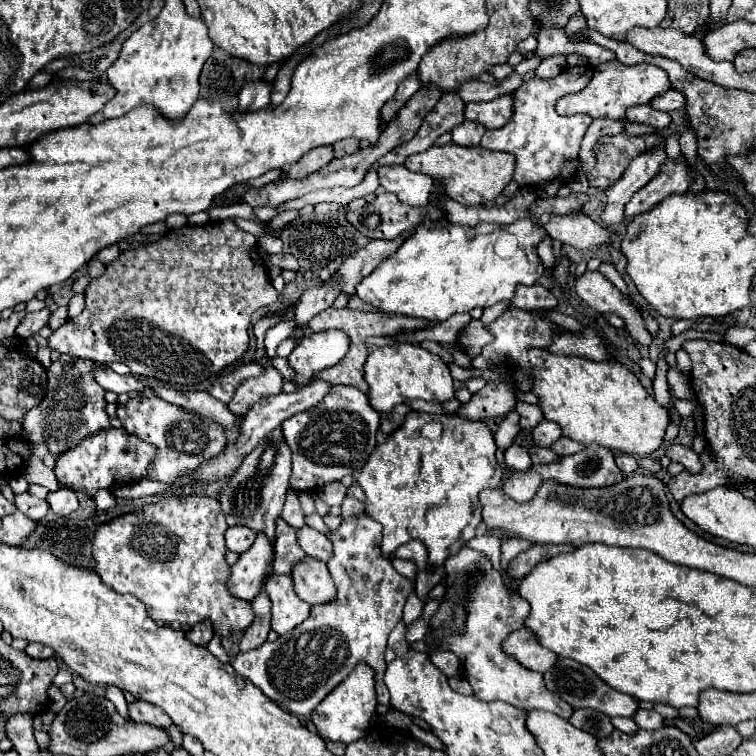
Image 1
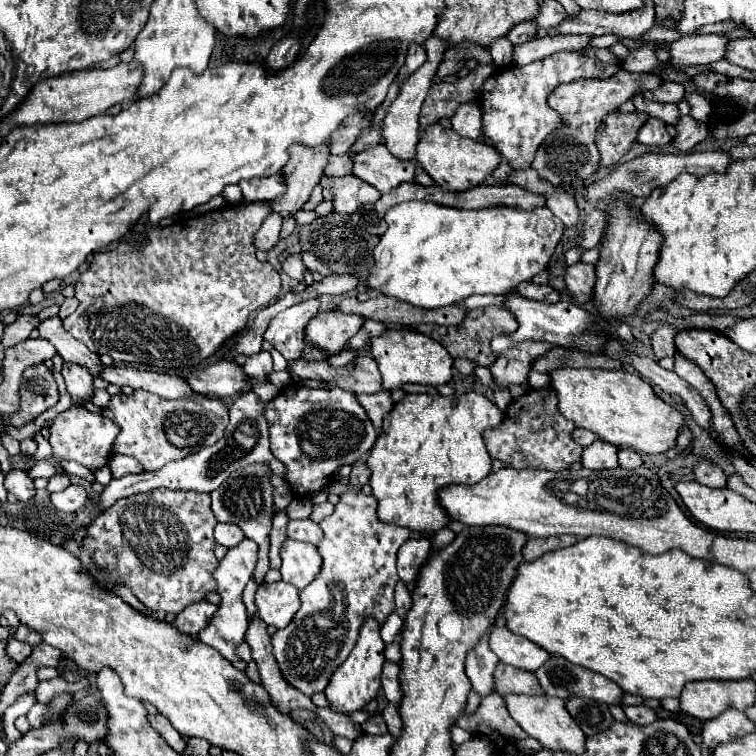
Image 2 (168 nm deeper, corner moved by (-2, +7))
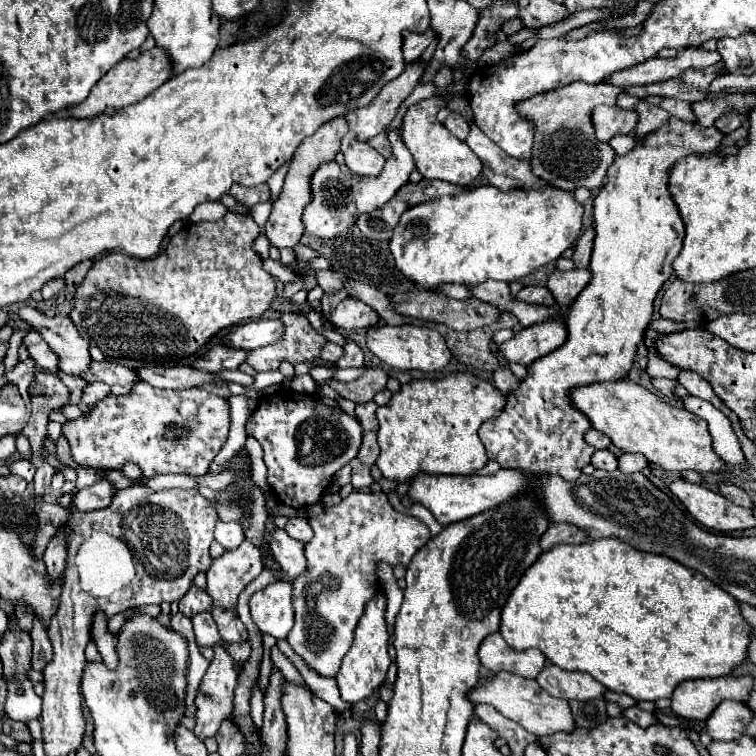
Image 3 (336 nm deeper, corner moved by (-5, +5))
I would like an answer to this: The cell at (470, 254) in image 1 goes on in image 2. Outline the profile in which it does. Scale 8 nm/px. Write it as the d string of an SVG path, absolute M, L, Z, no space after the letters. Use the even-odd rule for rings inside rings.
M407 201L391 207L385 221L389 229L375 247L375 265L367 287L425 309L461 303L475 293L501 295L521 281L529 281L547 267L565 231L565 225L547 207L523 211L497 205L467 211ZM541 219L543 235L539 231Z

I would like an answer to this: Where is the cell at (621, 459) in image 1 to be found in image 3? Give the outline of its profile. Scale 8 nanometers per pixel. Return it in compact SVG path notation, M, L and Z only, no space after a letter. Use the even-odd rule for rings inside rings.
M622 453L622 455L618 457L618 463L620 463L618 469L624 471L624 473L636 473L636 471L642 471L642 469L648 465L646 457L640 455L640 453Z

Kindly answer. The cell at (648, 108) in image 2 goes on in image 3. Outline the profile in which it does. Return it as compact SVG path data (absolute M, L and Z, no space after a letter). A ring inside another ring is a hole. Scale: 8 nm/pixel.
M658 99L656 103L658 107L666 109L672 117L680 119L680 121L686 121L686 123L692 123L696 117L690 109L690 103L684 103L684 101L678 101L678 99Z

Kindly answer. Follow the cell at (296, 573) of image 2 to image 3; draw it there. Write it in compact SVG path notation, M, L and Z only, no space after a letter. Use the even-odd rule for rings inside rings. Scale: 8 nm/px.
M284 529L274 531L270 539L270 549L272 549L274 561L280 565L286 579L296 579L306 571L304 543L288 537Z

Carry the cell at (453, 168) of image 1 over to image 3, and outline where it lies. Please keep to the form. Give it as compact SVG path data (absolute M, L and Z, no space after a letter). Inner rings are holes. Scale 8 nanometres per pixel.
M438 97L422 99L416 105L412 105L402 119L402 141L414 155L416 169L426 179L440 179L454 183L458 187L468 187L482 173L482 163L478 155L464 141L456 139L442 123L436 121L436 113L440 107L442 103L438 101Z

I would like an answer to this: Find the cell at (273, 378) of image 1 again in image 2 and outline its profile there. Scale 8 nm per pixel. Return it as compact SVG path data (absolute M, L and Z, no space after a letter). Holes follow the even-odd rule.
M259 351L259 353L251 355L251 357L247 357L243 369L245 369L245 373L253 379L253 385L257 385L257 383L267 383L267 373L273 371L271 353L269 353L269 351Z

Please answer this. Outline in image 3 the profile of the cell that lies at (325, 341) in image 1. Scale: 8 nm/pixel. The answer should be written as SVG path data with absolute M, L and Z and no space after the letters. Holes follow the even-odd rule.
M344 299L338 303L338 307L326 315L326 323L330 323L330 327L338 333L350 333L350 331L356 331L356 329L364 329L364 327L372 327L376 325L378 321L378 313L358 301L358 299Z

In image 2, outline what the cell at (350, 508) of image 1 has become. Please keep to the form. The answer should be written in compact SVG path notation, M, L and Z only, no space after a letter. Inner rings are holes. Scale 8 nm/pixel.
M361 459L361 461L357 461L357 463L353 465L353 471L351 471L351 475L349 475L349 483L351 483L351 485L367 485L367 483L369 483L369 477L371 477L369 467L367 467L367 463Z

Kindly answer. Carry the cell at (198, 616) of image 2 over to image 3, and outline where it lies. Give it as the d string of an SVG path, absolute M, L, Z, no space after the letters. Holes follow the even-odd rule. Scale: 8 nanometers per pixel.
M196 585L192 587L192 591L188 591L188 595L184 595L184 599L180 599L180 613L186 617L194 617L210 609L212 609L212 597L206 591L200 591Z

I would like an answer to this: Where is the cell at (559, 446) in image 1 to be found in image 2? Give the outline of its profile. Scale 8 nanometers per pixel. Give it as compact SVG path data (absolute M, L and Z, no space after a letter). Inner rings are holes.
M575 429L573 431L573 439L583 445L583 447L589 447L593 441L597 441L597 433L591 433L591 431L585 431L585 429Z

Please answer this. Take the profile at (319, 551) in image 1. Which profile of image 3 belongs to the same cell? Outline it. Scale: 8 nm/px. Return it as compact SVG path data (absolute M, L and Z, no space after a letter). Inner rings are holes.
M292 517L292 519L288 521L288 525L286 525L286 533L288 533L290 537L302 541L302 543L308 543L308 541L312 539L312 533L314 533L314 531L312 531L308 519L304 519L304 517Z

